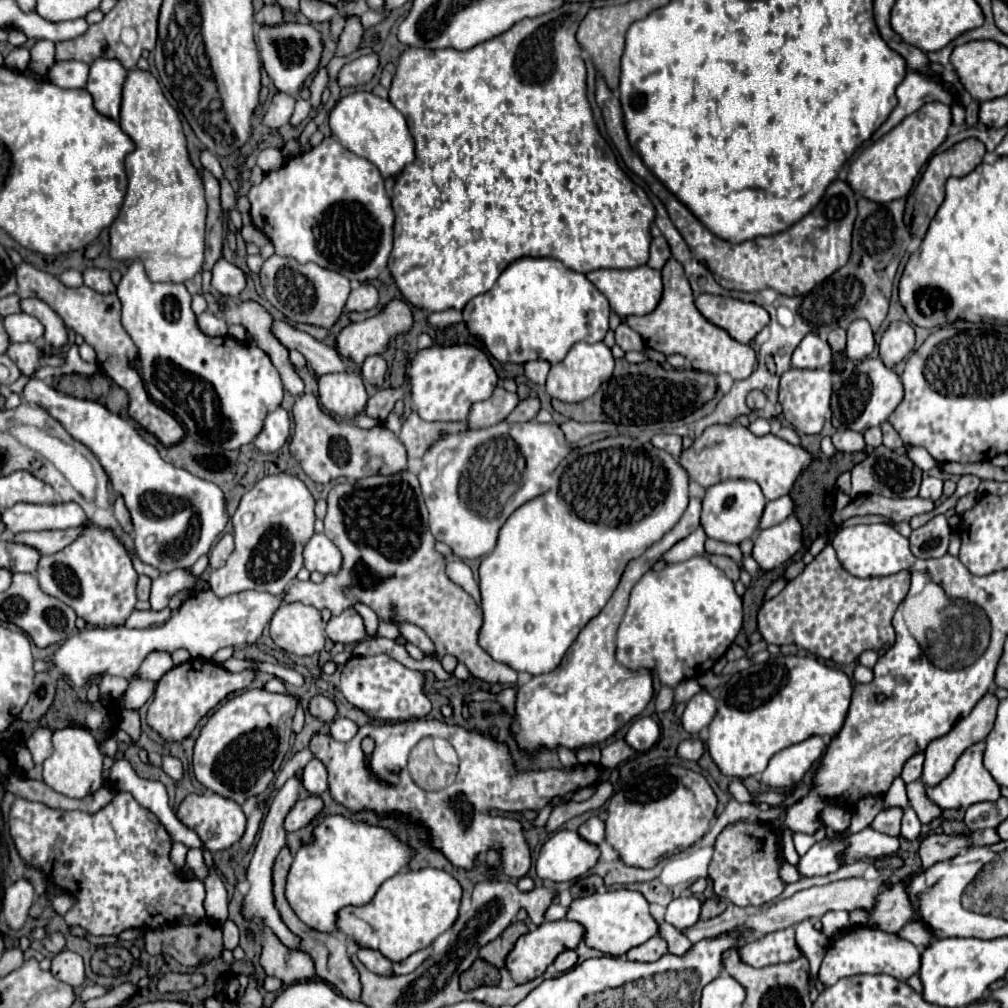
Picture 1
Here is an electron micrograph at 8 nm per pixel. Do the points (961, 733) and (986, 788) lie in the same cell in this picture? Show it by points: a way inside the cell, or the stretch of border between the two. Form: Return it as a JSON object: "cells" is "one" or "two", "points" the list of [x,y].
{"cells":"two","points":[[927,787],[934,787],[946,778],[954,769],[956,760],[960,758],[966,748],[973,746],[976,742],[985,741]]}

